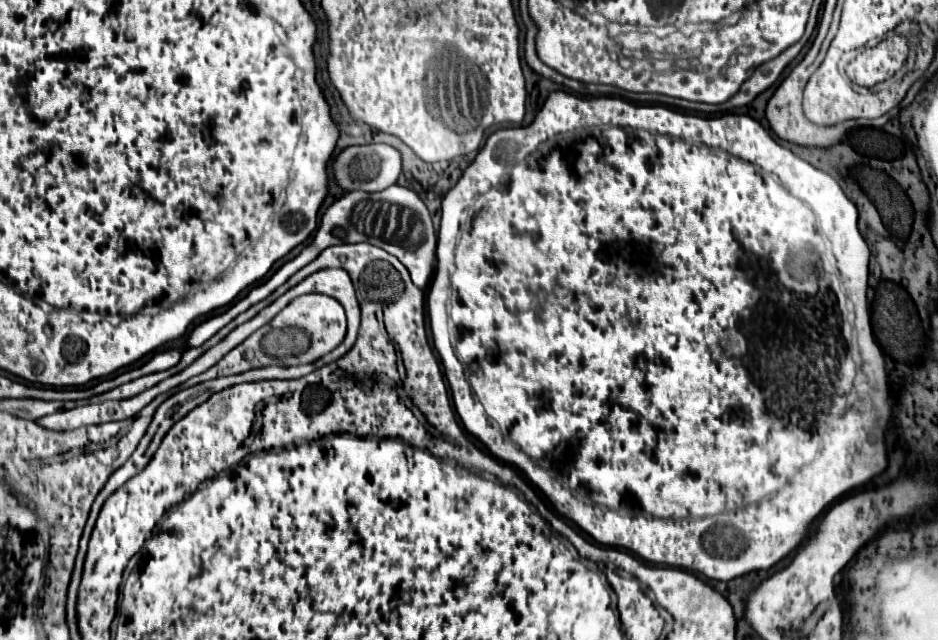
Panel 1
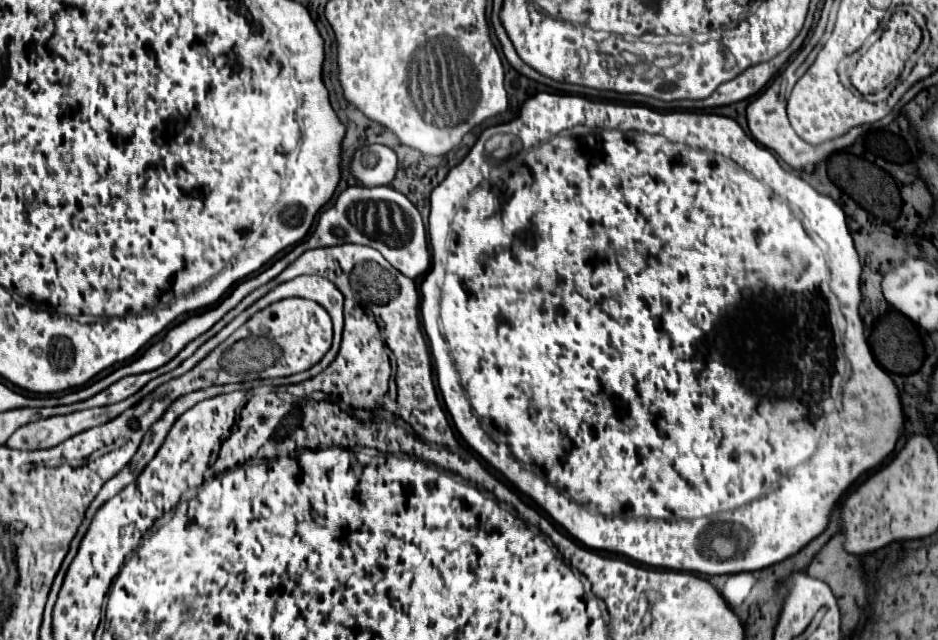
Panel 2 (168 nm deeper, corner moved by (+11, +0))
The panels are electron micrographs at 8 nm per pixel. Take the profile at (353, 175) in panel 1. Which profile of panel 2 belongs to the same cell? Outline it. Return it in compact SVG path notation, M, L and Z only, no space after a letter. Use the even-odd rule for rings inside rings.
M365 145L355 151L351 173L367 187L389 185L397 173L397 155L385 145Z

